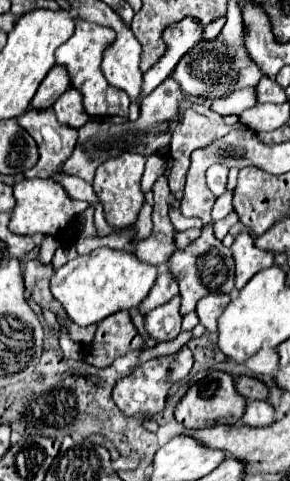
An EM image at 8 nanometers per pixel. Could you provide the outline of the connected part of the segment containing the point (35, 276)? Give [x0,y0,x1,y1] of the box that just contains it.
[24,261,66,319]

